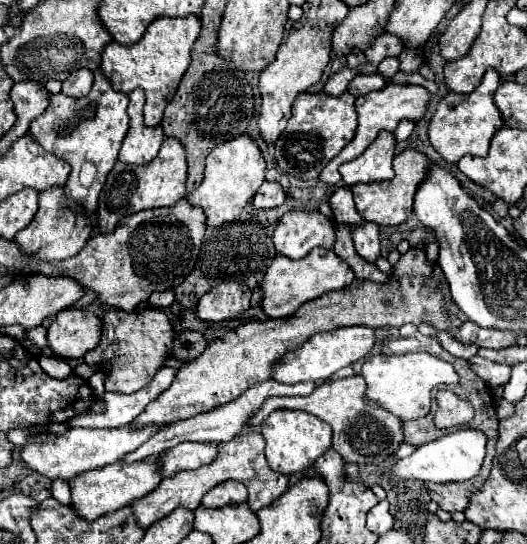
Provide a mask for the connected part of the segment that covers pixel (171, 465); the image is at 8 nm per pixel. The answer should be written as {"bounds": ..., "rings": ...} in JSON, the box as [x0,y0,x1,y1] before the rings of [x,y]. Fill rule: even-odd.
{"bounds":[158,442,218,478],"rings":[[[182,442],[180,446],[170,448],[162,458],[158,458],[160,472],[164,478],[180,472],[198,468],[214,462],[218,456],[218,444],[210,442]]]}

